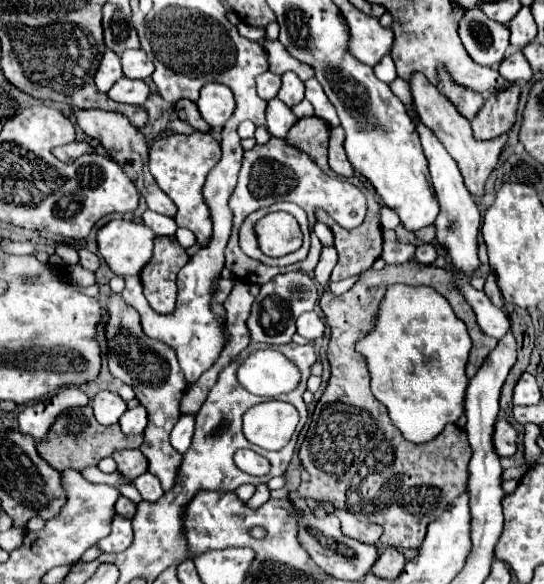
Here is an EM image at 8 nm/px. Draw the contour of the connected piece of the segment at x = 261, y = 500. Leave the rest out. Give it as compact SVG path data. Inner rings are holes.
M258 485L258 487L256 487L256 493L252 495L250 501L246 501L246 505L248 505L250 509L258 509L260 505L264 505L264 503L268 501L268 497L270 497L270 491L266 489L266 485Z

